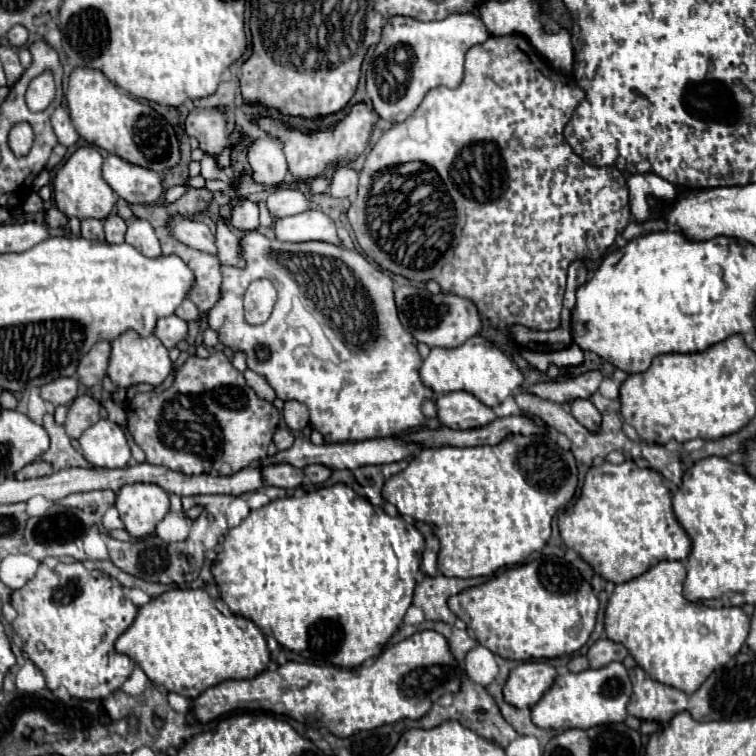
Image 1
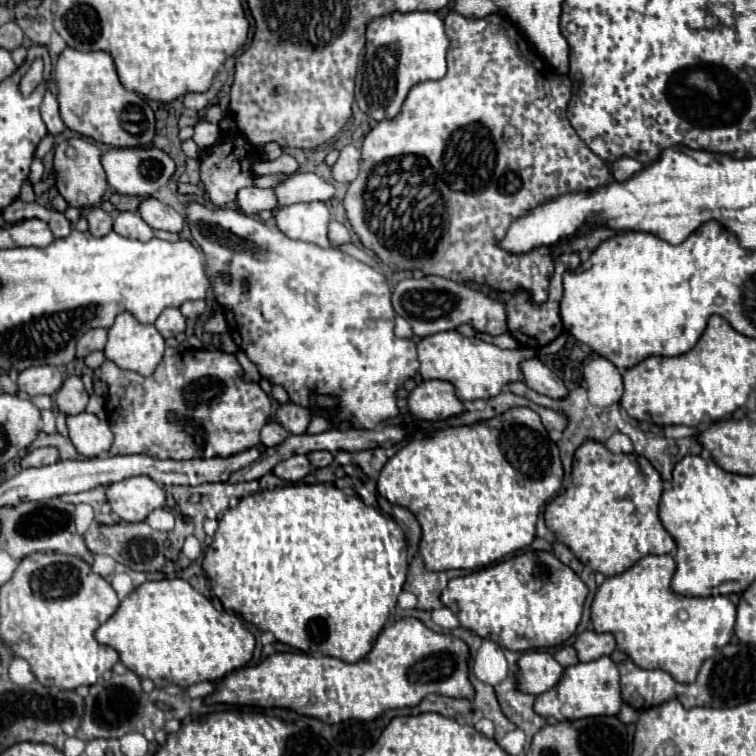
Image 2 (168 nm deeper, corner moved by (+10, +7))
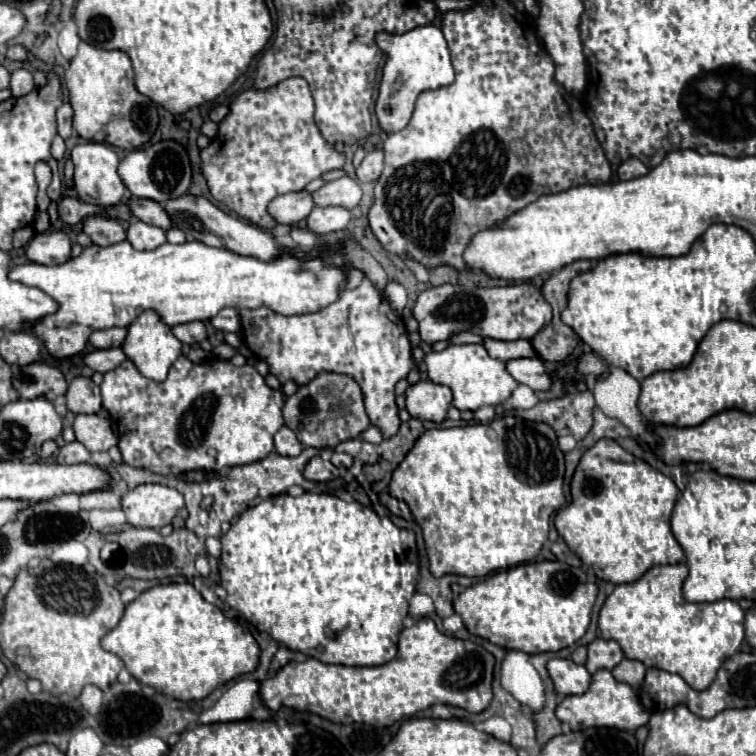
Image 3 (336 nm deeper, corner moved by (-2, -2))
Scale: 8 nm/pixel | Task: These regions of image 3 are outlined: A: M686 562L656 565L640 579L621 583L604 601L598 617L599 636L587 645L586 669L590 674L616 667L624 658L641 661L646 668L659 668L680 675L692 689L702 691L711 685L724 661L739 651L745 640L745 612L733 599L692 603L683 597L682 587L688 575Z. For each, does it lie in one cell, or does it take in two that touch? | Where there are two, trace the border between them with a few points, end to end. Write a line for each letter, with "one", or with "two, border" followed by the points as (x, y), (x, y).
A: two, border (598, 636), (614, 640), (625, 657)

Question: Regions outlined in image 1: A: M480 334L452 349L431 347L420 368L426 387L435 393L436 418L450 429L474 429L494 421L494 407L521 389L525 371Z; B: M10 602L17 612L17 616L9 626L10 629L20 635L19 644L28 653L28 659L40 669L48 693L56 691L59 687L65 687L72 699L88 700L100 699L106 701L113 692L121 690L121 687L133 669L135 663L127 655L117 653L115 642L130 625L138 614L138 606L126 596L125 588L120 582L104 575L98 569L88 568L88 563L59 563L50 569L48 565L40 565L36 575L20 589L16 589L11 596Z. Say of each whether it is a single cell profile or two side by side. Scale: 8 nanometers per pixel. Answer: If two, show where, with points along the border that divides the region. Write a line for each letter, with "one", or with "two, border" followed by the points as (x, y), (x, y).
A: two, border (436, 397), (439, 394), (453, 390), (466, 390), (492, 408)
B: one

